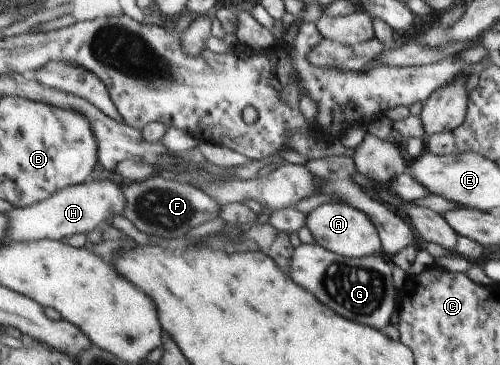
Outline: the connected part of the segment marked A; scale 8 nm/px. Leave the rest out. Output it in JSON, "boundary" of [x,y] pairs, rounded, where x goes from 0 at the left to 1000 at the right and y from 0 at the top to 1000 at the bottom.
{"boundary":[[[650,556],[614,586],[612,614],[624,636],[628,660],[664,690],[690,704],[728,704],[742,696],[758,696],[764,685],[756,630],[740,597],[720,575],[692,556]]]}

